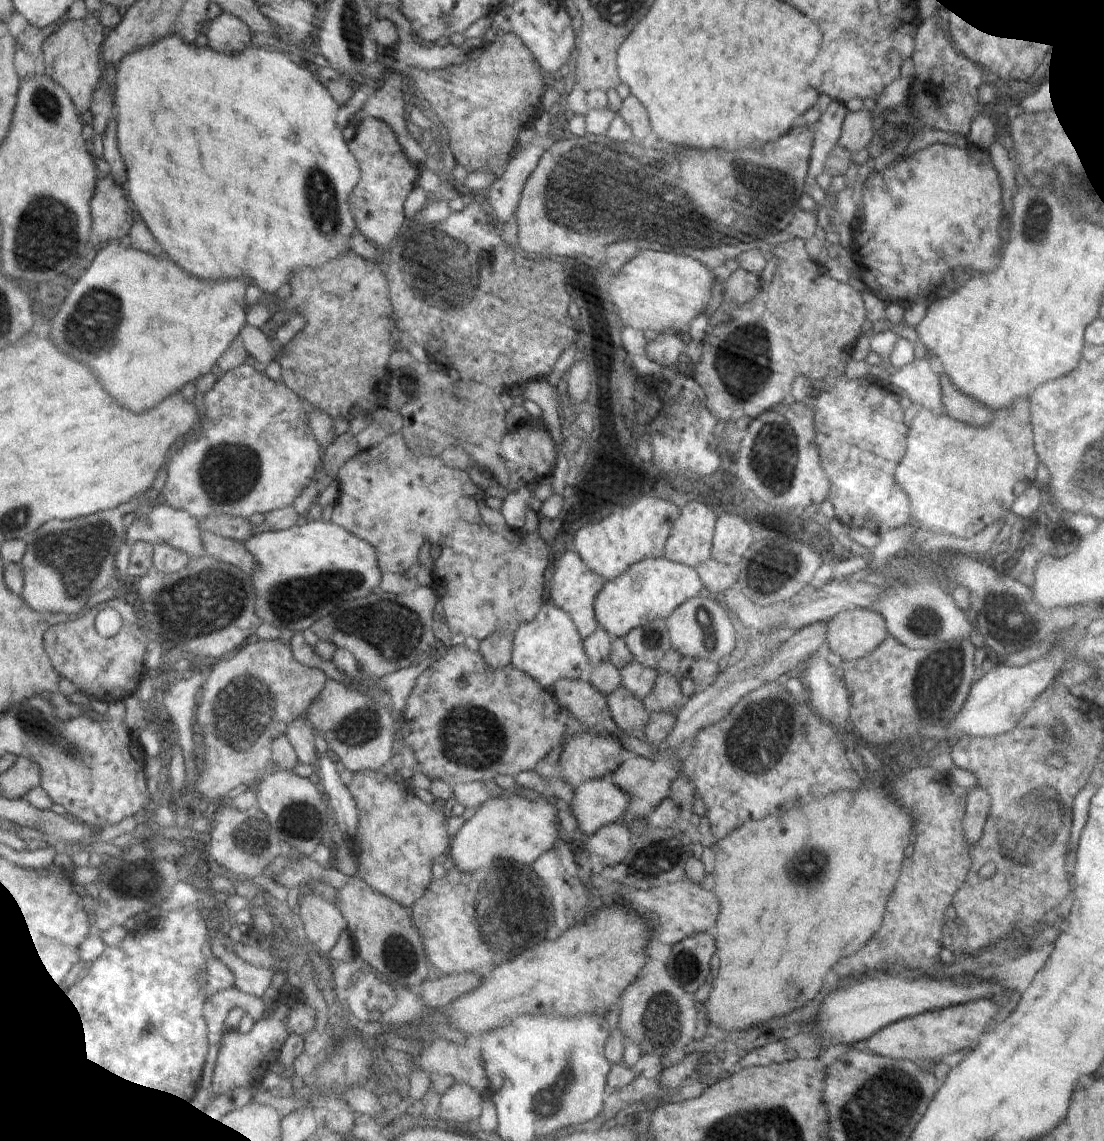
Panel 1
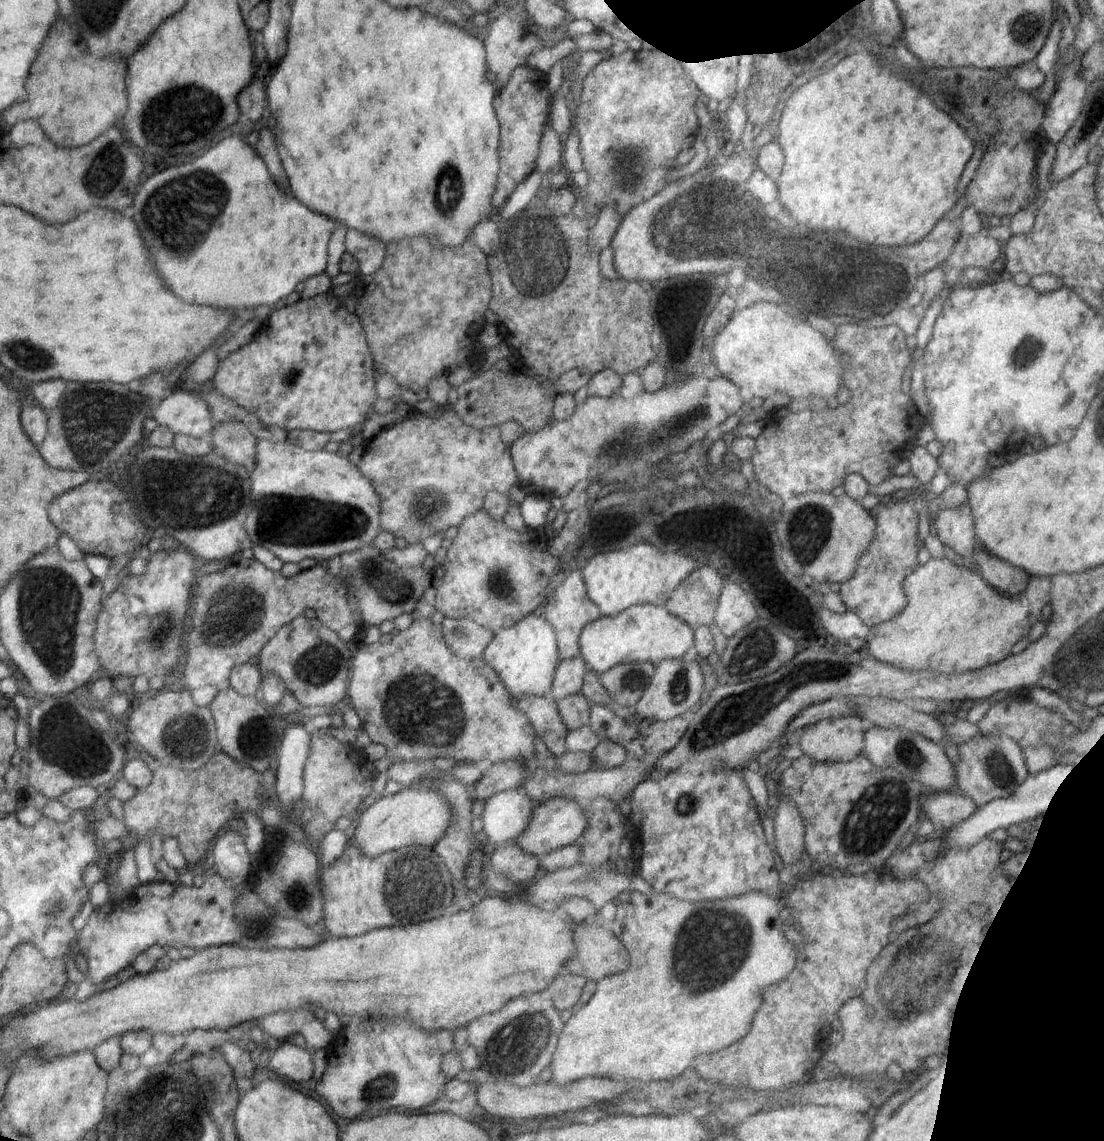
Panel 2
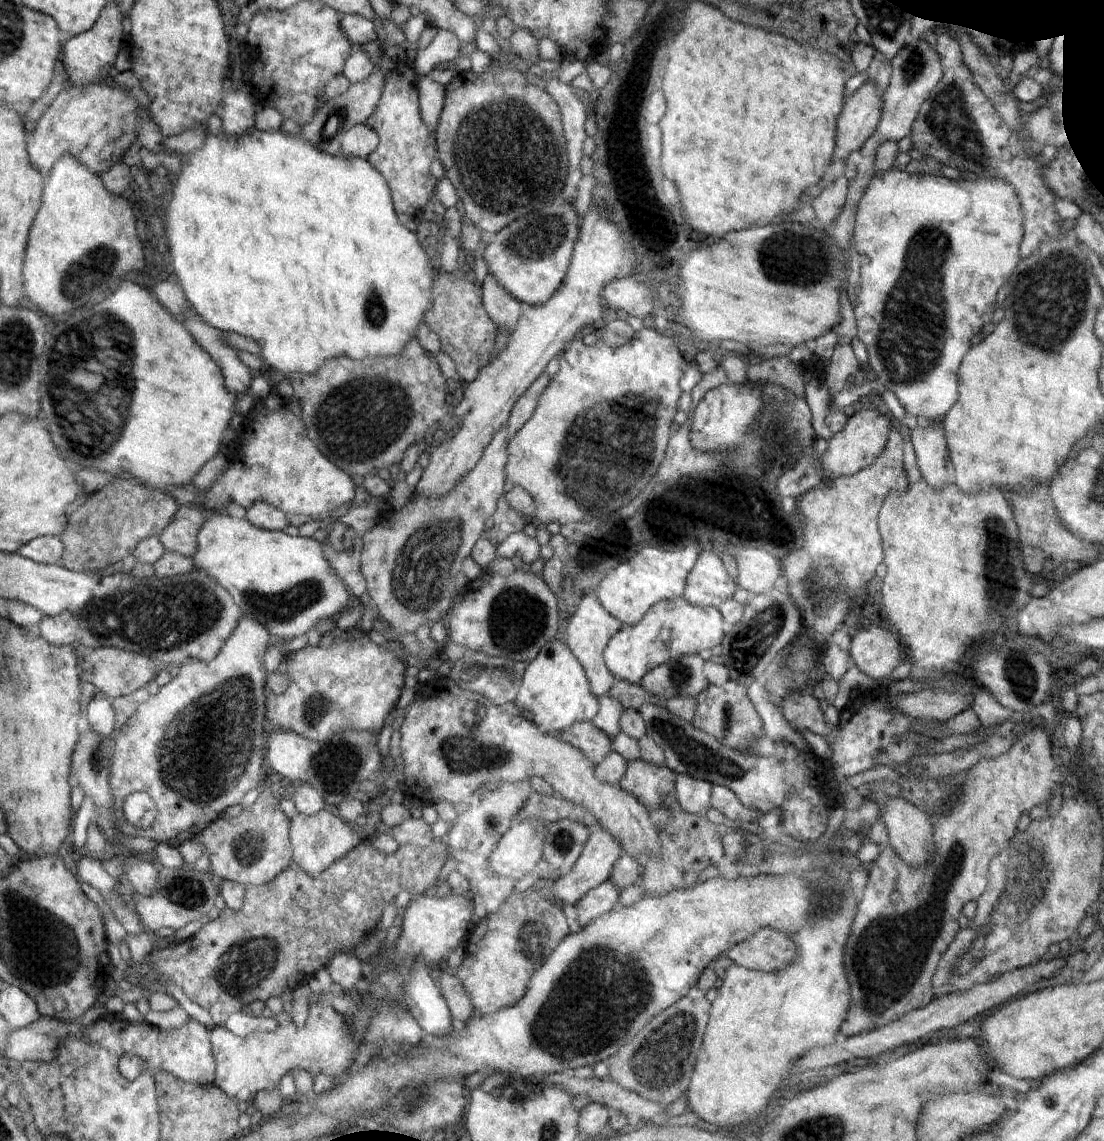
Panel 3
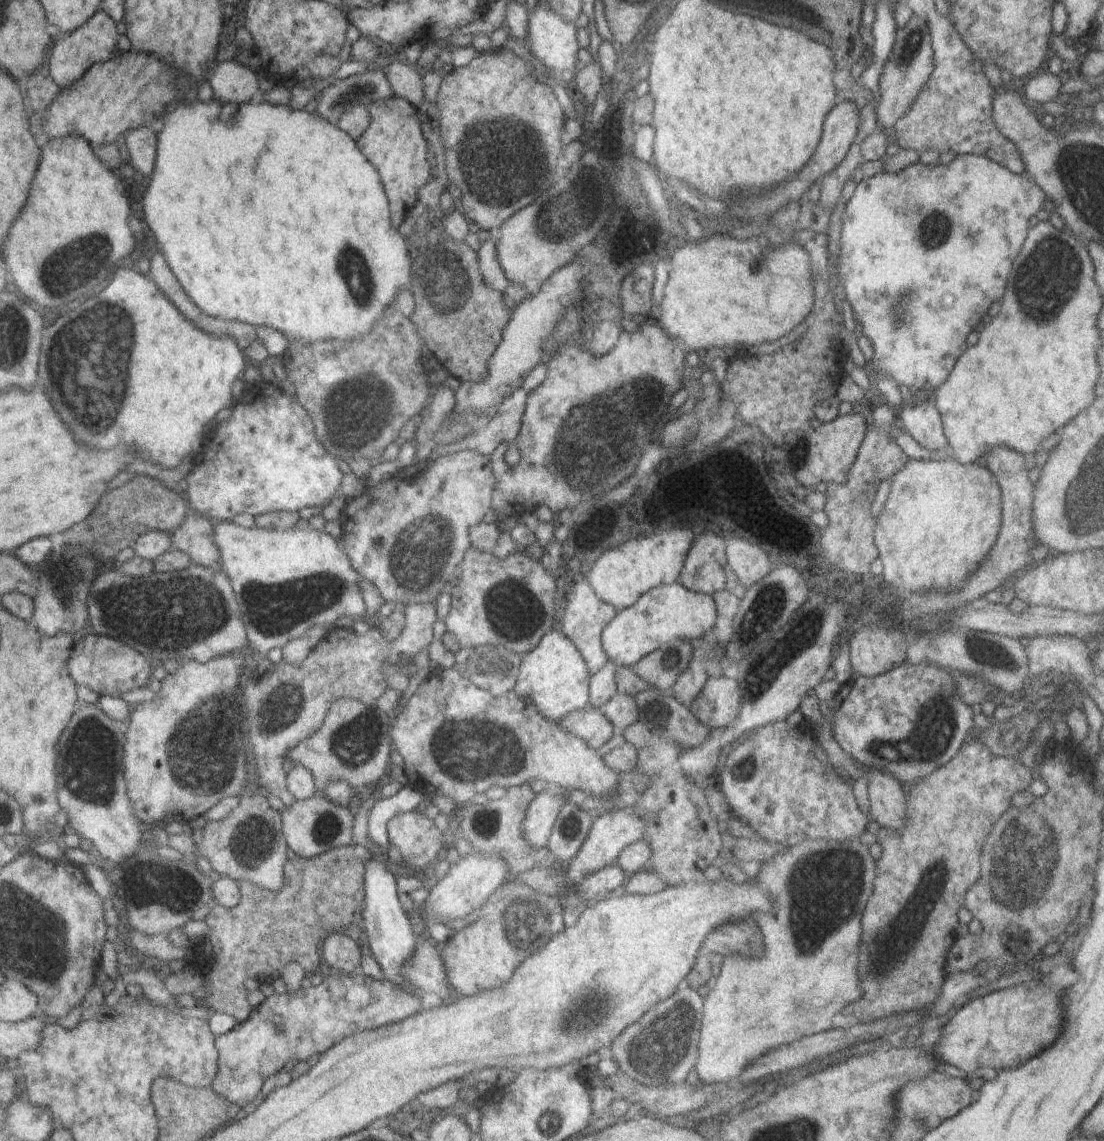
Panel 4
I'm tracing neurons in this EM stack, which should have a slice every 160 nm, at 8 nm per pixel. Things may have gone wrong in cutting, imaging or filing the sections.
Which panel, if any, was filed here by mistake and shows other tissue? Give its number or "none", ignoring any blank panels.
none

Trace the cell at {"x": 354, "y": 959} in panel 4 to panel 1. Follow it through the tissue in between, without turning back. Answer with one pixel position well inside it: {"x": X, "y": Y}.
{"x": 323, "y": 924}

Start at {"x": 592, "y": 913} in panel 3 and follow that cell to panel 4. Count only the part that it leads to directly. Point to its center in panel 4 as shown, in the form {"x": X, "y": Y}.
{"x": 612, "y": 879}

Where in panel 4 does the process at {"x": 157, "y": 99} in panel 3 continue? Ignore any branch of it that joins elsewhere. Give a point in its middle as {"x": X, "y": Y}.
{"x": 176, "y": 16}

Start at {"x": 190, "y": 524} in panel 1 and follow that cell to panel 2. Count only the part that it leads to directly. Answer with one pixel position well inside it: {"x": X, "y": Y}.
{"x": 184, "y": 411}

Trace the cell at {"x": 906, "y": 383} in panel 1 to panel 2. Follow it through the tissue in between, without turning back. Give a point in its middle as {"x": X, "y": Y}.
{"x": 954, "y": 528}

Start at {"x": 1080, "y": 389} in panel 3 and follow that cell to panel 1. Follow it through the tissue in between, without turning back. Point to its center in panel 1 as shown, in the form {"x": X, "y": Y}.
{"x": 1024, "y": 326}

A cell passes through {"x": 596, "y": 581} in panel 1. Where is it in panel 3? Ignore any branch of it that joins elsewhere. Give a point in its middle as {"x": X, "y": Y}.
{"x": 591, "y": 628}

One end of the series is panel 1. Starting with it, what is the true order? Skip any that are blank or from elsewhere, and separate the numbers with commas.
1, 2, 4, 3

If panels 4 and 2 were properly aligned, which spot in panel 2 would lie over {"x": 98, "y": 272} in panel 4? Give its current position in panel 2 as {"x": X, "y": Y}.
{"x": 210, "y": 148}

